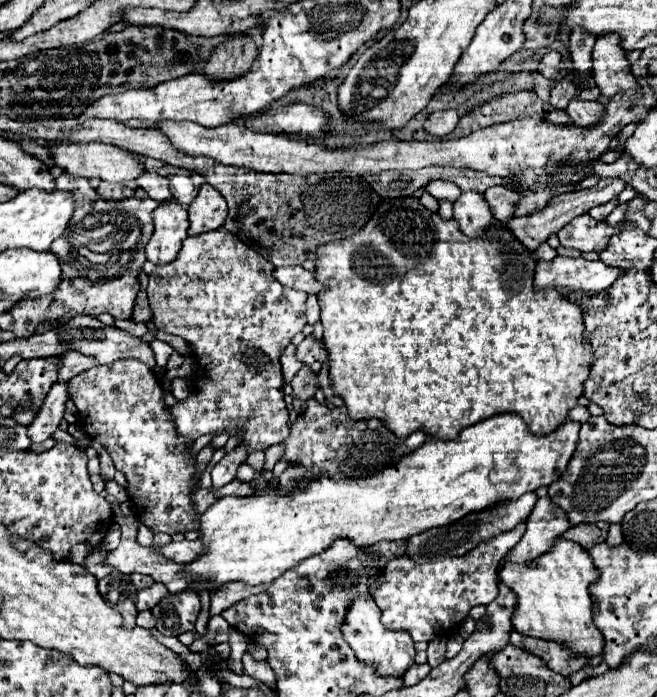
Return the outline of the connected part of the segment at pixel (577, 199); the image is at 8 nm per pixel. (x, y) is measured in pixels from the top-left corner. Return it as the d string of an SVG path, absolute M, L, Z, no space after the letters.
M600 178L596 186L588 188L588 190L572 190L566 194L556 196L556 200L552 200L552 204L548 204L548 208L544 208L544 212L536 212L536 216L522 216L522 218L512 218L508 228L512 228L514 236L528 248L528 250L536 250L542 242L548 240L548 236L556 234L562 226L566 226L572 218L586 214L590 208L600 206L610 202L612 198L616 198L622 190L626 188L626 182L620 178Z

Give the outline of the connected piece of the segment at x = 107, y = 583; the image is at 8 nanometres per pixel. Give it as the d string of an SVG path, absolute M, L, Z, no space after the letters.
M112 572L108 576L104 576L102 580L98 580L98 590L104 598L104 602L108 602L112 608L116 608L124 622L124 628L134 628L136 626L136 606L134 606L134 592L136 586L130 582L130 576L120 576L120 572Z

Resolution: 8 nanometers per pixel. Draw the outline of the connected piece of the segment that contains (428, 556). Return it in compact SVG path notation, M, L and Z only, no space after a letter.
M526 492L522 494L518 500L506 500L506 502L498 502L494 506L488 506L486 510L480 512L472 512L464 518L460 518L454 524L442 526L442 528L432 528L426 530L422 534L416 534L408 540L408 550L406 554L416 560L416 562L424 562L424 560L438 560L442 556L464 556L466 552L470 552L472 548L476 548L480 542L486 542L502 532L508 532L512 528L516 528L518 524L526 522L526 518L530 516L534 504L536 504L538 496L536 492Z

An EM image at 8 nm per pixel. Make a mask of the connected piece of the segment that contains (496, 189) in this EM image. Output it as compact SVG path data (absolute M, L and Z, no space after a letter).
M492 186L484 192L484 198L492 210L492 216L500 222L506 222L508 218L512 218L512 208L516 206L516 192L512 192L506 186Z

